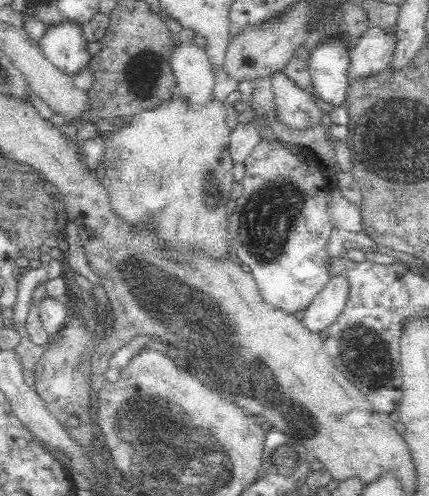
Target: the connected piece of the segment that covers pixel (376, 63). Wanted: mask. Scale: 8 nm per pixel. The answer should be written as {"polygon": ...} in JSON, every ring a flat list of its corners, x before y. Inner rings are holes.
{"polygon":[[396,24,380,28,370,26,350,52,350,80,378,73,393,62,397,42]]}

